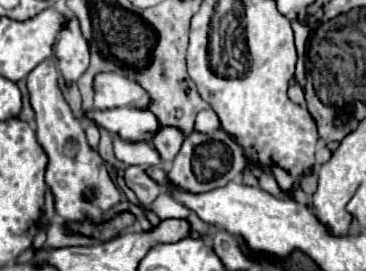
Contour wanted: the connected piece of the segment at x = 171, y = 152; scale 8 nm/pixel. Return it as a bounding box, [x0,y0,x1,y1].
[152,128,184,162]

